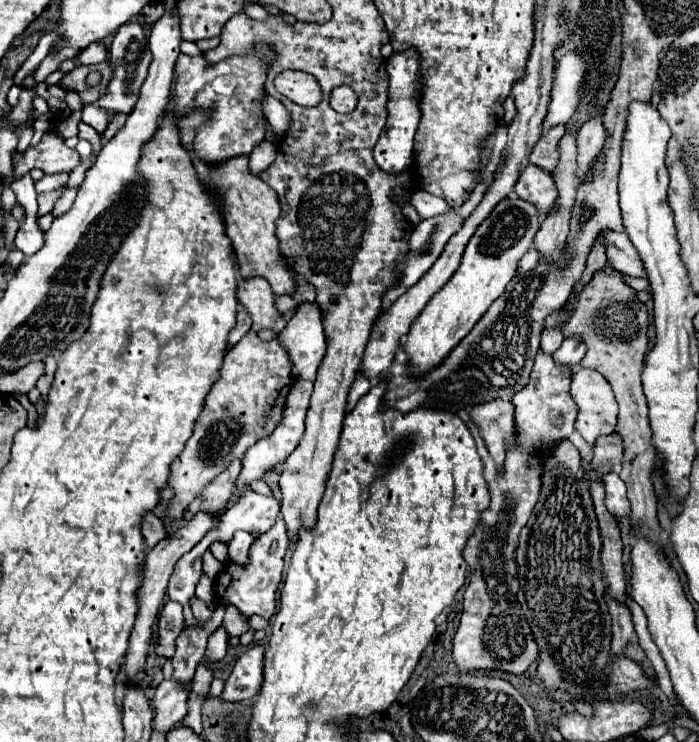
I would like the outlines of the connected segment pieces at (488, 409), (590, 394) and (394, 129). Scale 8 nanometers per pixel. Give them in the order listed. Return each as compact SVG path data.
M495 400L481 406L473 406L471 418L479 426L479 434L483 436L495 464L501 466L505 450L511 448L511 444L515 444L515 424L513 424L511 402Z
M577 368L571 380L571 396L579 406L575 428L591 446L595 446L595 440L599 436L611 434L615 430L615 424L617 424L615 396L611 396L611 386L607 384L607 380L603 380L603 376L599 376L599 372L591 372L589 368Z
M395 52L387 60L387 72L389 72L389 118L387 128L383 130L381 138L377 140L373 148L375 162L381 170L399 176L401 172L407 172L413 168L413 138L419 126L419 56L415 52Z

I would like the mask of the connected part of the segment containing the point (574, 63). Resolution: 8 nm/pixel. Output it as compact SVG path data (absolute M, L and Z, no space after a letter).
M565 52L559 58L551 90L549 112L543 122L543 132L547 132L547 128L555 124L565 124L573 116L575 106L579 106L581 100L579 88L583 84L587 66L589 66L587 58L579 52Z

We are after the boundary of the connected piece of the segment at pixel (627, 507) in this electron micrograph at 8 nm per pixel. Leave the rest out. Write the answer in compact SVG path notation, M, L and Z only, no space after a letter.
M609 472L603 476L603 484L605 484L605 506L613 516L625 516L631 512L631 504L627 498L627 488L623 484L623 480L615 474Z

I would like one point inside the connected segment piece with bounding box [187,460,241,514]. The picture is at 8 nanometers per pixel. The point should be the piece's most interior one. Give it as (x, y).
(214, 497)

